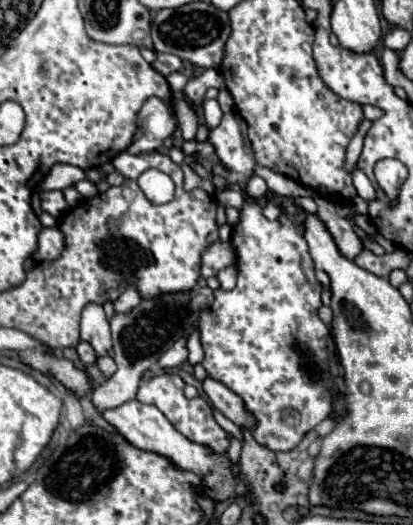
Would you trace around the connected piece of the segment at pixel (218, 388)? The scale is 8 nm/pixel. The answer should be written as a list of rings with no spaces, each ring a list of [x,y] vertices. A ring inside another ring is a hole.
[[[206,377],[206,379],[202,381],[202,387],[204,387],[204,393],[210,397],[212,405],[214,405],[224,417],[228,417],[230,421],[234,421],[236,425],[246,427],[246,429],[250,429],[250,427],[256,425],[254,417],[246,413],[244,403],[240,401],[240,397],[234,395],[226,385],[222,385],[220,381],[216,381],[216,379],[212,379],[212,377]]]

